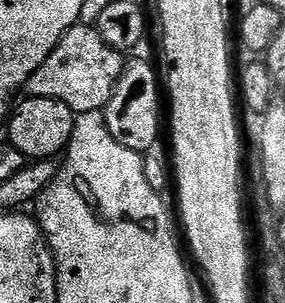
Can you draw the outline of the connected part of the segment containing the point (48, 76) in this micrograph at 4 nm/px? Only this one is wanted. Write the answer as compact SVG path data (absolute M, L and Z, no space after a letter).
M77 24L64 33L54 52L46 56L42 68L30 76L26 94L30 98L65 102L75 115L103 111L118 80L124 75L125 65L125 55L106 44L95 26Z

